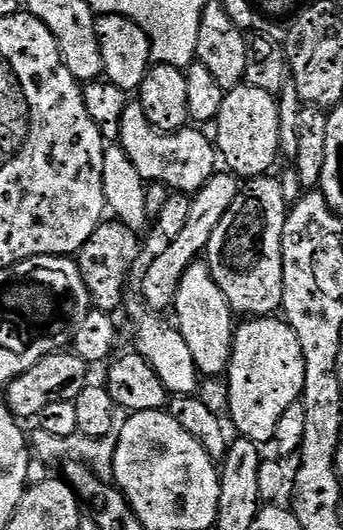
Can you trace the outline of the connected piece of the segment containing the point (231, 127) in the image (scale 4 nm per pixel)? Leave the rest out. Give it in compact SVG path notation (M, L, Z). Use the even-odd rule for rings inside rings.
M246 84L226 93L215 123L215 145L220 161L229 165L226 166L228 173L238 179L264 178L277 162L277 153L281 150L281 110L276 101L274 95Z

